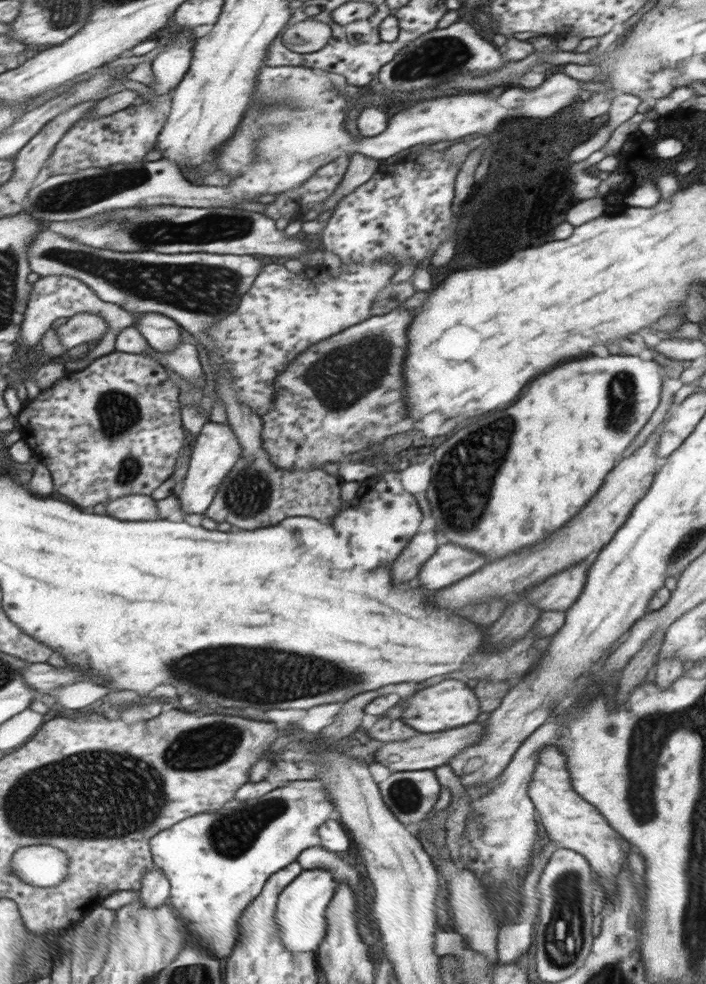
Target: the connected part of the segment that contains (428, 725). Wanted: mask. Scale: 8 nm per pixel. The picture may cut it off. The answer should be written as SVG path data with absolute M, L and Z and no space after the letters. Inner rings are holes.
M444 680L436 686L416 692L404 706L402 720L418 732L442 732L473 723L481 713L480 701L475 690L470 690L460 680Z

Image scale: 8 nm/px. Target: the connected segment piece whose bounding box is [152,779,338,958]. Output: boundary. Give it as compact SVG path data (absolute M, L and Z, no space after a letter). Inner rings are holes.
M320 779L288 781L286 784L277 786L274 790L271 790L268 794L260 798L246 801L238 801L236 799L230 802L230 806L224 806L224 808L218 809L216 813L203 813L186 818L186 820L178 822L178 826L172 826L172 828L162 831L162 834L158 834L152 840L152 855L155 867L166 875L166 879L171 884L169 896L171 905L178 910L182 918L186 918L190 922L190 926L194 926L194 930L198 930L198 934L202 937L202 942L206 944L208 950L212 950L216 954L216 957L226 958L226 956L231 955L234 944L236 944L236 938L238 938L238 916L242 916L242 910L248 908L260 896L270 876L277 874L282 868L288 867L292 862L297 861L298 855L302 850L314 846L321 846L322 842L320 842L320 836L318 836L318 827L328 820L333 818L338 819L338 814L334 810L334 803L330 802L330 798L328 798L329 790L325 786L327 784Z

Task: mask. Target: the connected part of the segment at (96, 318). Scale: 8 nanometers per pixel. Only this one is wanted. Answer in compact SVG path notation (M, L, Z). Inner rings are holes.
M80 312L80 314L74 314L64 326L55 330L56 334L60 336L60 340L64 342L62 346L70 350L70 348L86 344L86 342L100 341L108 330L108 324L103 321L98 314Z

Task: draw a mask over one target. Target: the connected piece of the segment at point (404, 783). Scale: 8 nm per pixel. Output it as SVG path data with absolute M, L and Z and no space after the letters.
M434 770L393 772L379 783L386 807L405 826L426 820L441 789Z

